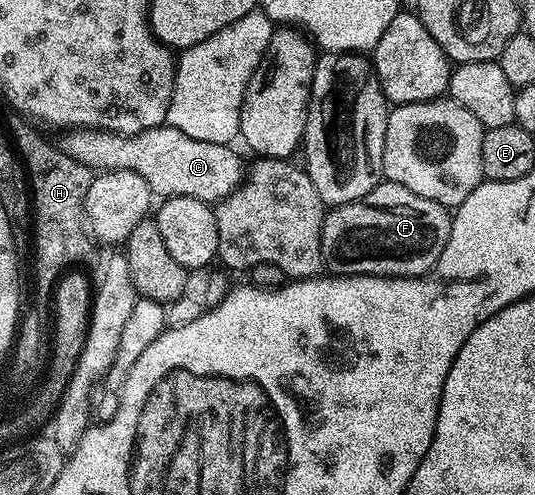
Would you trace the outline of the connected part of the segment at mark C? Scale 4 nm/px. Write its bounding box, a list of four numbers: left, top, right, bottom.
[59,123,243,203]

